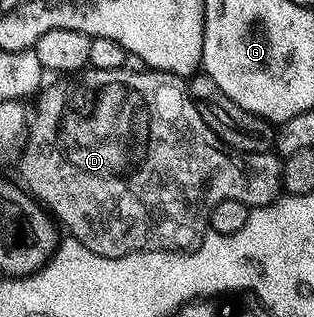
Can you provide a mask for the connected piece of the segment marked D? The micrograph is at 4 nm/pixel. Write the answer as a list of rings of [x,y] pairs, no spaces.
[[[92,67],[76,74],[72,79],[61,79],[58,85],[46,84],[40,90],[41,106],[31,121],[31,132],[27,138],[23,154],[20,156],[21,177],[25,180],[24,188],[42,206],[45,206],[63,226],[68,236],[75,238],[83,247],[87,247],[95,255],[104,257],[122,257],[132,253],[146,253],[147,251],[167,251],[168,253],[180,253],[188,251],[201,244],[201,238],[209,229],[209,216],[219,203],[227,199],[235,199],[239,203],[250,207],[259,205],[271,205],[278,197],[282,196],[283,165],[282,158],[276,152],[268,153],[240,153],[237,149],[230,149],[224,145],[203,123],[203,115],[195,107],[195,103],[189,94],[189,86],[182,78],[173,73],[158,73],[150,71],[127,71],[116,69],[115,71],[99,71]]]

